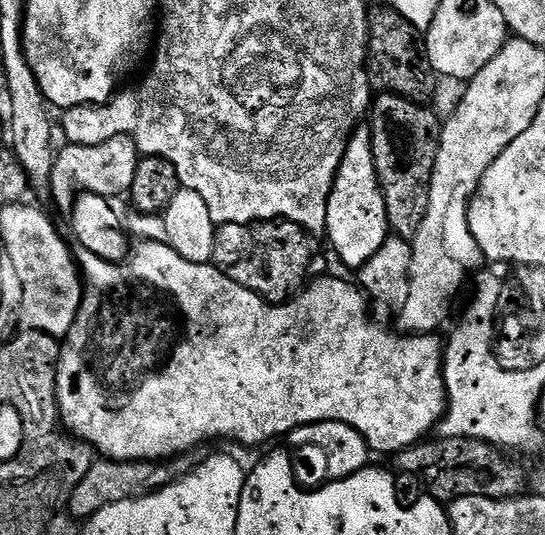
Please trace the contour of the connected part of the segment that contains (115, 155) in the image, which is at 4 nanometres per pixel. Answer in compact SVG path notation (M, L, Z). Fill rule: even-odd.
M115 136L110 138L110 142L102 142L98 146L65 143L63 147L56 156L56 165L52 168L52 192L56 195L58 203L71 205L77 190L81 193L92 192L105 198L120 195L123 197L128 193L134 182L134 170L138 159L136 143L130 137Z

